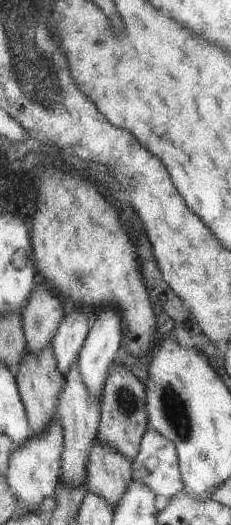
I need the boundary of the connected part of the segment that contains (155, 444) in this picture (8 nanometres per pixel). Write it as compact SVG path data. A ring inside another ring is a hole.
M154 431L143 433L140 449L131 464L133 479L142 481L155 496L162 495L170 500L184 489L176 446L170 439L160 435L158 431L156 433Z

